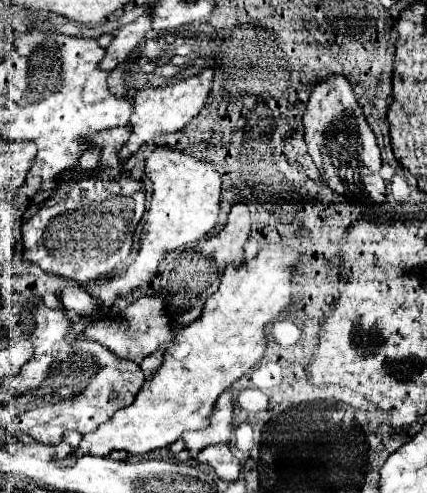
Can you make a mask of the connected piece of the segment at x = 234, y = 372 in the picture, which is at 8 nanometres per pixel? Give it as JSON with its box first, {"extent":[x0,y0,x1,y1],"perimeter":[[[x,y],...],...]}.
{"extent":[57,248,301,466],"perimeter":[[[273,248],[273,250],[263,250],[263,252],[259,252],[253,260],[243,262],[243,264],[239,264],[237,268],[235,268],[233,264],[229,264],[229,266],[223,270],[223,278],[221,278],[221,284],[219,284],[217,292],[215,292],[213,296],[207,298],[207,302],[205,302],[205,306],[203,306],[203,310],[201,310],[201,316],[199,316],[197,320],[193,320],[187,328],[179,330],[179,332],[175,334],[175,338],[171,340],[171,344],[167,344],[167,348],[165,348],[165,352],[163,352],[163,362],[161,362],[161,366],[153,372],[153,376],[151,376],[149,380],[145,380],[145,384],[143,384],[143,388],[139,390],[139,394],[135,396],[133,404],[129,404],[129,406],[117,410],[115,416],[113,416],[107,424],[101,424],[93,434],[85,434],[83,440],[81,440],[81,444],[79,444],[79,448],[77,448],[73,454],[69,454],[65,460],[59,460],[57,466],[73,466],[75,458],[81,458],[81,456],[85,456],[85,454],[107,456],[107,454],[113,452],[113,450],[125,450],[125,452],[129,452],[129,454],[133,454],[133,456],[141,456],[141,454],[147,454],[147,452],[153,452],[153,450],[157,450],[157,448],[165,448],[165,446],[173,444],[175,440],[181,438],[181,434],[183,434],[185,430],[203,430],[203,428],[207,428],[209,414],[213,412],[213,404],[215,404],[215,400],[219,398],[219,394],[225,392],[225,390],[227,390],[235,380],[239,380],[245,372],[249,372],[251,368],[255,368],[257,362],[259,362],[259,358],[263,358],[263,352],[265,352],[265,348],[267,348],[267,338],[265,338],[263,328],[265,328],[269,322],[273,322],[273,320],[279,316],[279,312],[283,312],[283,308],[285,308],[287,304],[291,304],[293,266],[295,266],[295,262],[299,262],[299,260],[301,260],[301,256],[299,256],[297,252],[289,252],[289,250],[285,250],[285,248]]]}

